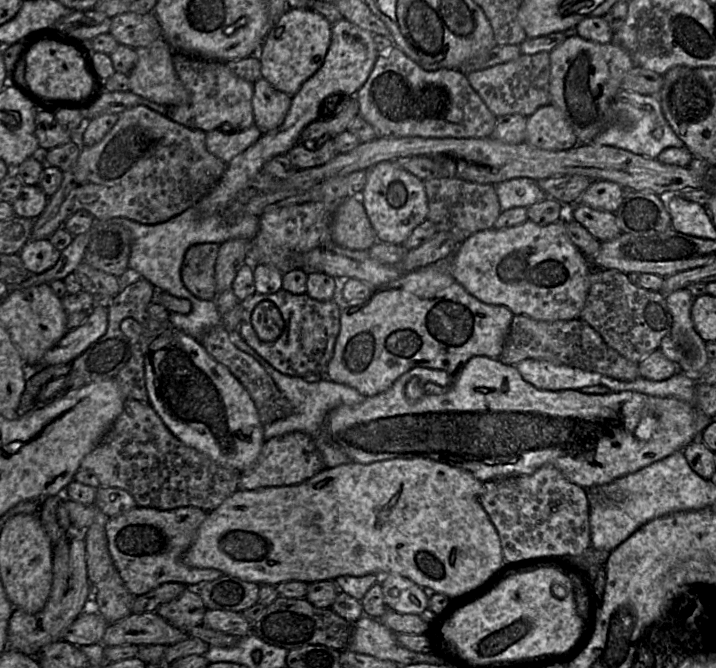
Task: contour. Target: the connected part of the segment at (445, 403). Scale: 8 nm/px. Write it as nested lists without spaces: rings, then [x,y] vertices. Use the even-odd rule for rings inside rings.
[[[486,356],[472,357],[465,364],[457,377],[451,380],[447,386],[448,390],[443,394],[426,394],[419,400],[408,400],[405,395],[405,388],[408,381],[413,377],[423,378],[423,376],[426,376],[424,373],[428,372],[429,369],[430,368],[424,367],[412,368],[399,376],[386,391],[366,397],[362,403],[357,405],[340,405],[334,408],[328,415],[327,424],[331,444],[343,451],[351,459],[351,462],[369,464],[375,461],[393,458],[425,458],[468,471],[481,482],[490,481],[492,479],[502,479],[508,476],[530,475],[544,465],[552,465],[558,469],[567,480],[587,489],[610,483],[615,479],[637,472],[654,462],[672,455],[676,451],[682,451],[691,442],[699,440],[700,438],[696,432],[694,407],[684,401],[676,398],[653,397],[633,391],[620,393],[611,392],[604,395],[583,394],[578,390],[543,391],[526,382],[514,365],[506,365],[497,358],[489,358]]]

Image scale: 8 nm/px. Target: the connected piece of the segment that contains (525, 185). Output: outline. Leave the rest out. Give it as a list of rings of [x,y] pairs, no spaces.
[[[520,177],[495,184],[501,210],[514,207],[525,207],[539,203],[547,194],[539,187],[537,180]]]

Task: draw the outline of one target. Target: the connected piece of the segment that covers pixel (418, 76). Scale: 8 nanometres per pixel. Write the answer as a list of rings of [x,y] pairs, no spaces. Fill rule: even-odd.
[[[395,45],[379,54],[368,79],[354,96],[359,103],[358,115],[374,128],[378,137],[484,138],[492,134],[497,121],[469,84],[467,75],[458,69],[425,70]]]

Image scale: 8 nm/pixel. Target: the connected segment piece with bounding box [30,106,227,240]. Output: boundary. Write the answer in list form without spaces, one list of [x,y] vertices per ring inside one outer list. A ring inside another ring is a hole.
[[[145,106],[119,114],[113,128],[94,146],[82,147],[76,163],[63,172],[59,189],[35,219],[30,240],[49,239],[78,210],[87,210],[96,220],[125,217],[141,224],[159,224],[183,213],[207,195],[221,179],[226,163],[206,147],[206,132],[188,128]]]

